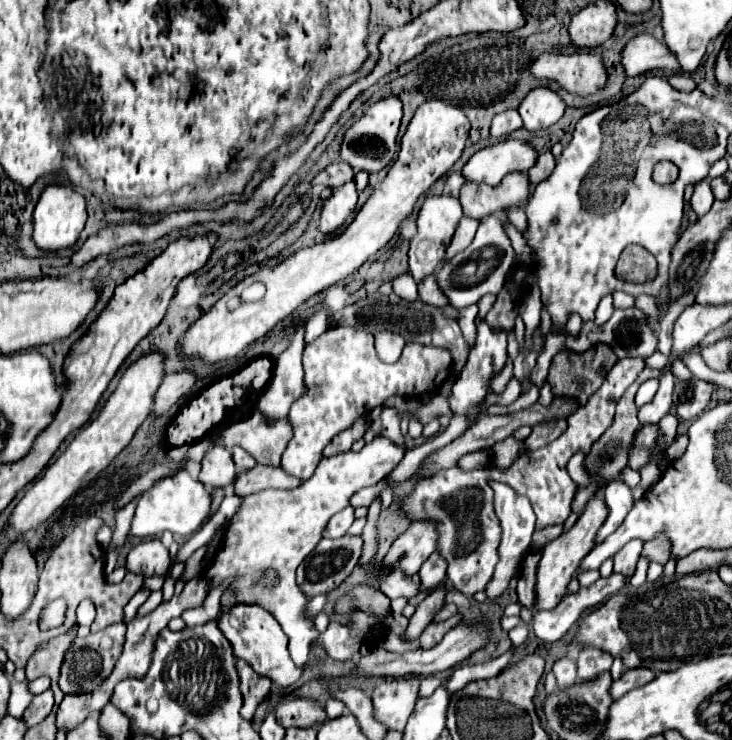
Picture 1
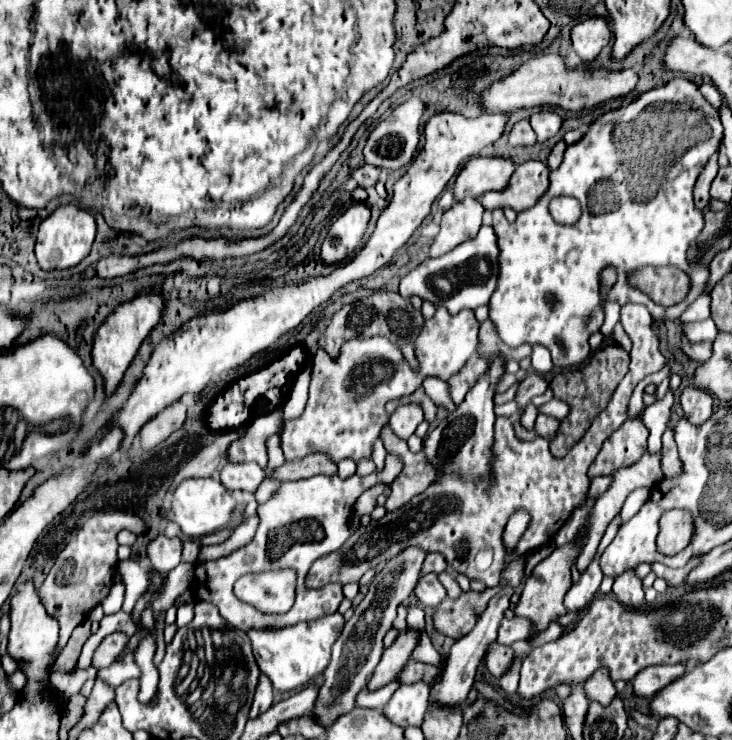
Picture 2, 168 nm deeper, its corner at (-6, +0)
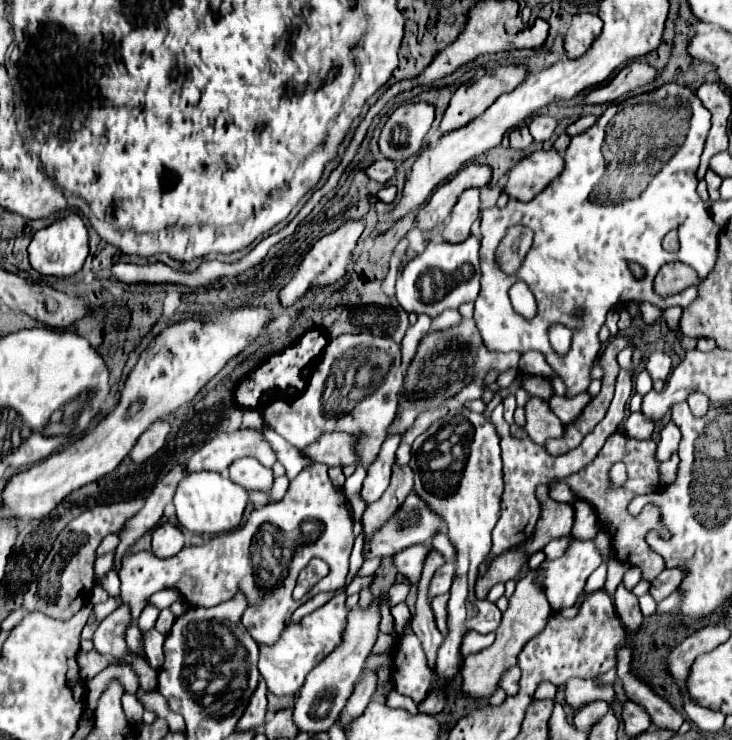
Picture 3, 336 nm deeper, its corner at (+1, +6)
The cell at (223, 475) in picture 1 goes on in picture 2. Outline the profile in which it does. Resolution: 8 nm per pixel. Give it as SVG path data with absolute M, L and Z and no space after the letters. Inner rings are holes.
M228 462L220 478L228 490L248 490L254 494L260 482L266 478L266 470L260 468L256 462L246 462L246 464Z

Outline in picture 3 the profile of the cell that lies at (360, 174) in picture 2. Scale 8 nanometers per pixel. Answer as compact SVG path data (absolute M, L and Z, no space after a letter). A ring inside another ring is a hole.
M381 158L381 160L375 160L371 166L365 168L365 174L381 184L385 184L393 174L395 174L395 164L387 158Z

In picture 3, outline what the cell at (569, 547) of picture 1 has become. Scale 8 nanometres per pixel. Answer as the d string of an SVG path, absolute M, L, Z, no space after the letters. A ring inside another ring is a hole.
M527 572L523 578L517 580L517 588L513 592L513 596L509 598L509 608L503 612L503 620L501 620L501 626L497 628L497 638L495 642L477 652L477 654L471 654L465 658L463 662L463 690L477 698L477 700L485 700L489 698L495 690L497 690L497 680L499 676L517 664L517 656L521 652L521 648L535 636L539 634L547 620L551 616L551 606L549 606L549 600L545 598L545 594L541 594L541 590L537 590L537 586L533 586L533 574Z

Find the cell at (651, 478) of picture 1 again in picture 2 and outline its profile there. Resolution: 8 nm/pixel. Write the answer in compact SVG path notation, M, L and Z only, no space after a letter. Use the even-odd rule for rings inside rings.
M672 392L666 394L666 398L662 402L656 402L652 406L646 406L644 414L642 414L642 422L644 426L650 430L650 438L648 438L648 452L658 452L662 448L662 434L668 426L668 418L670 418L670 408L672 408Z

